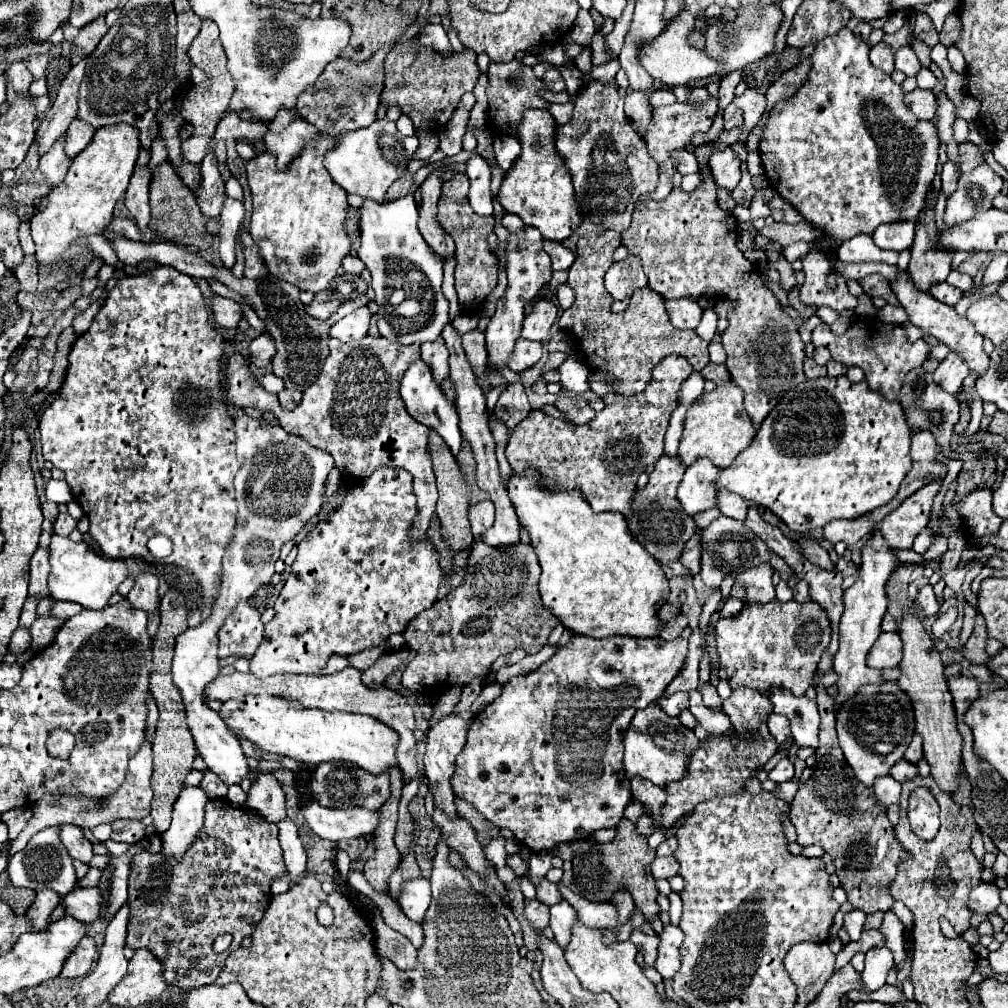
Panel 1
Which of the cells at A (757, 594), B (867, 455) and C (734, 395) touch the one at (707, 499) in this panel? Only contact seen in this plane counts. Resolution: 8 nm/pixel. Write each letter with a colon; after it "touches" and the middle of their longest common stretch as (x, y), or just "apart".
A: apart
B: touches (715, 482)
C: touches (708, 460)

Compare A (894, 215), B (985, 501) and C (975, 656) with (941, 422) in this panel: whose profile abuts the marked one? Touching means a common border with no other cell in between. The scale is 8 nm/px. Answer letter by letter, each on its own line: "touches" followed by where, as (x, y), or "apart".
A: apart
B: apart
C: apart

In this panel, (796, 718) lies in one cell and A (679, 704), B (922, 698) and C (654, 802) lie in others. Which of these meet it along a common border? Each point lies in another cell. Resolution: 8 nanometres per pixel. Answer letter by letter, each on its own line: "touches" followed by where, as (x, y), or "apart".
A: apart
B: apart
C: apart

